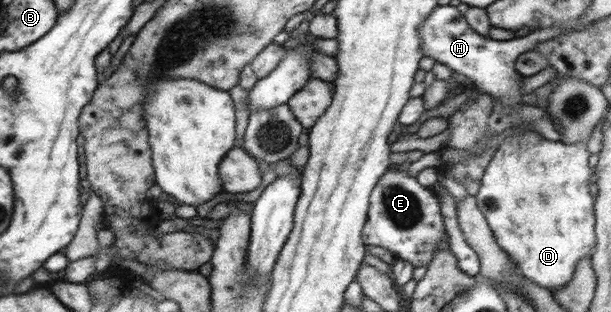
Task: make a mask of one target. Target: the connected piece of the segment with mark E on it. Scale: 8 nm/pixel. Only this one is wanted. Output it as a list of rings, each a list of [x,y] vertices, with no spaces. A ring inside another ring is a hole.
[[[391,167],[377,181],[370,195],[370,206],[362,229],[363,243],[377,245],[409,261],[413,267],[428,265],[435,249],[445,239],[446,227],[437,194],[421,185],[417,178]]]

